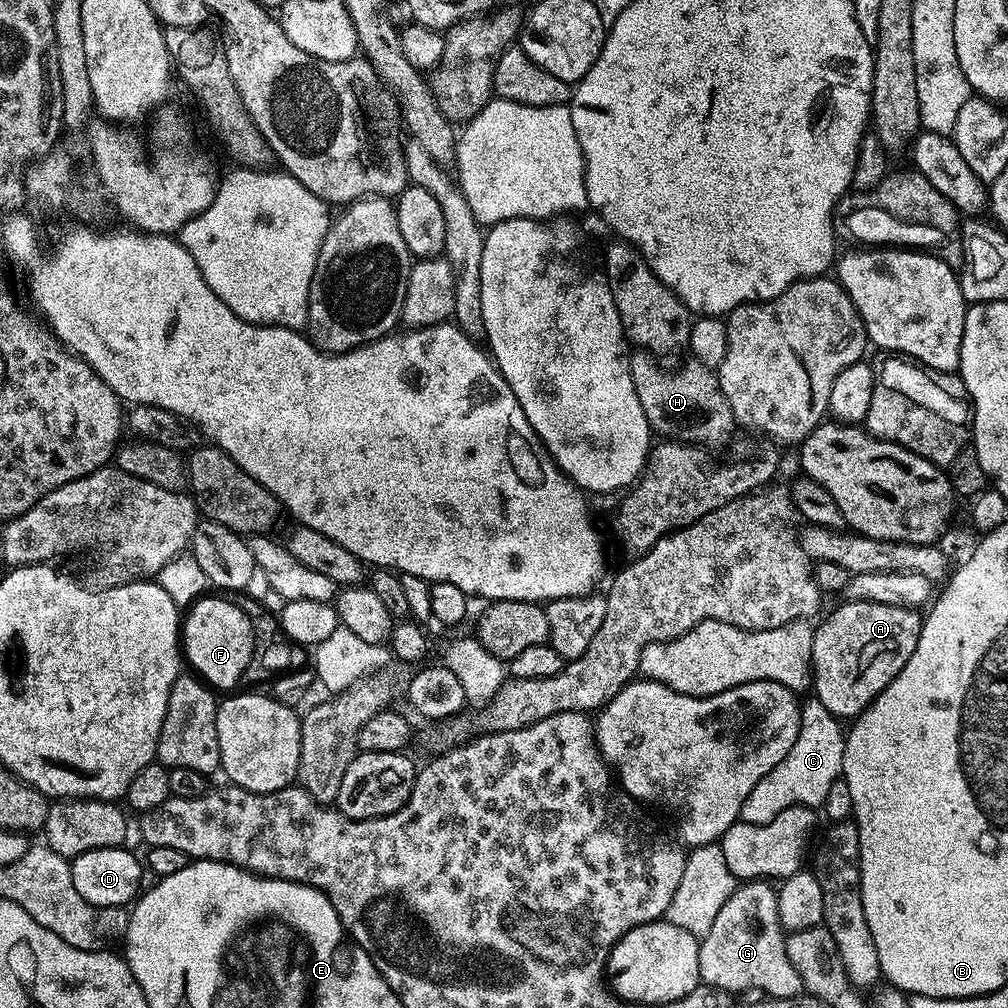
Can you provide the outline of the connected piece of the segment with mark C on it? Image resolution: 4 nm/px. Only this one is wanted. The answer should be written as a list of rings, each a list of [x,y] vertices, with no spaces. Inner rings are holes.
[[[809,698],[800,708],[800,729],[796,732],[796,741],[787,745],[784,757],[774,766],[774,770],[763,773],[760,788],[772,801],[769,813],[775,814],[782,807],[781,802],[823,802],[830,794],[830,786],[841,779],[844,770],[845,729],[840,729],[841,721],[822,702]]]

